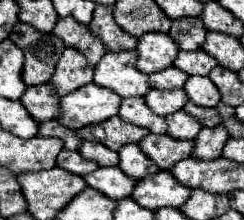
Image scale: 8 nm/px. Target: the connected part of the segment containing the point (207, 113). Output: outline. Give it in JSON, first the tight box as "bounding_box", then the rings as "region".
{"bounding_box":[182,104,222,128],"region":[[[186,104],[184,108],[182,108],[186,114],[190,114],[190,116],[194,116],[202,126],[206,126],[206,128],[214,128],[214,126],[218,126],[222,120],[220,120],[220,116],[218,116],[218,112],[214,110],[214,108],[198,108],[196,104]]]}

